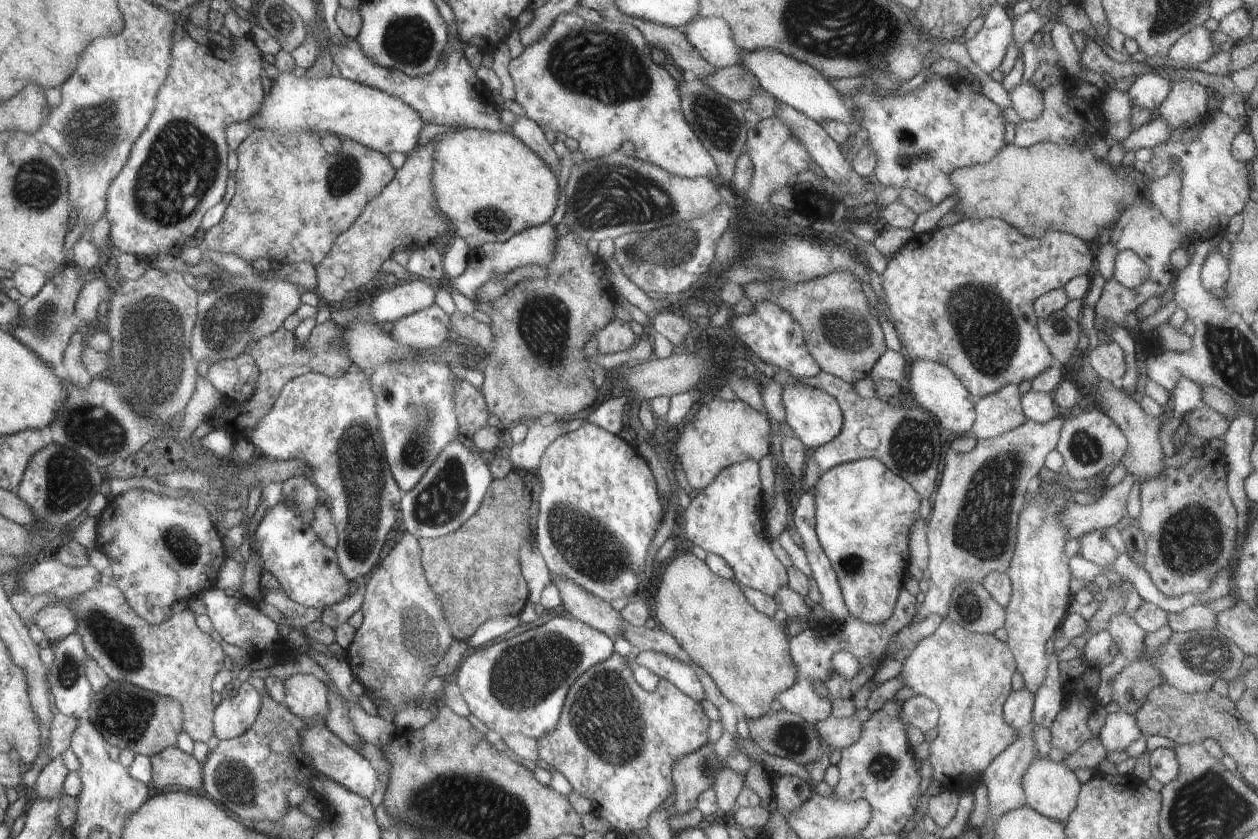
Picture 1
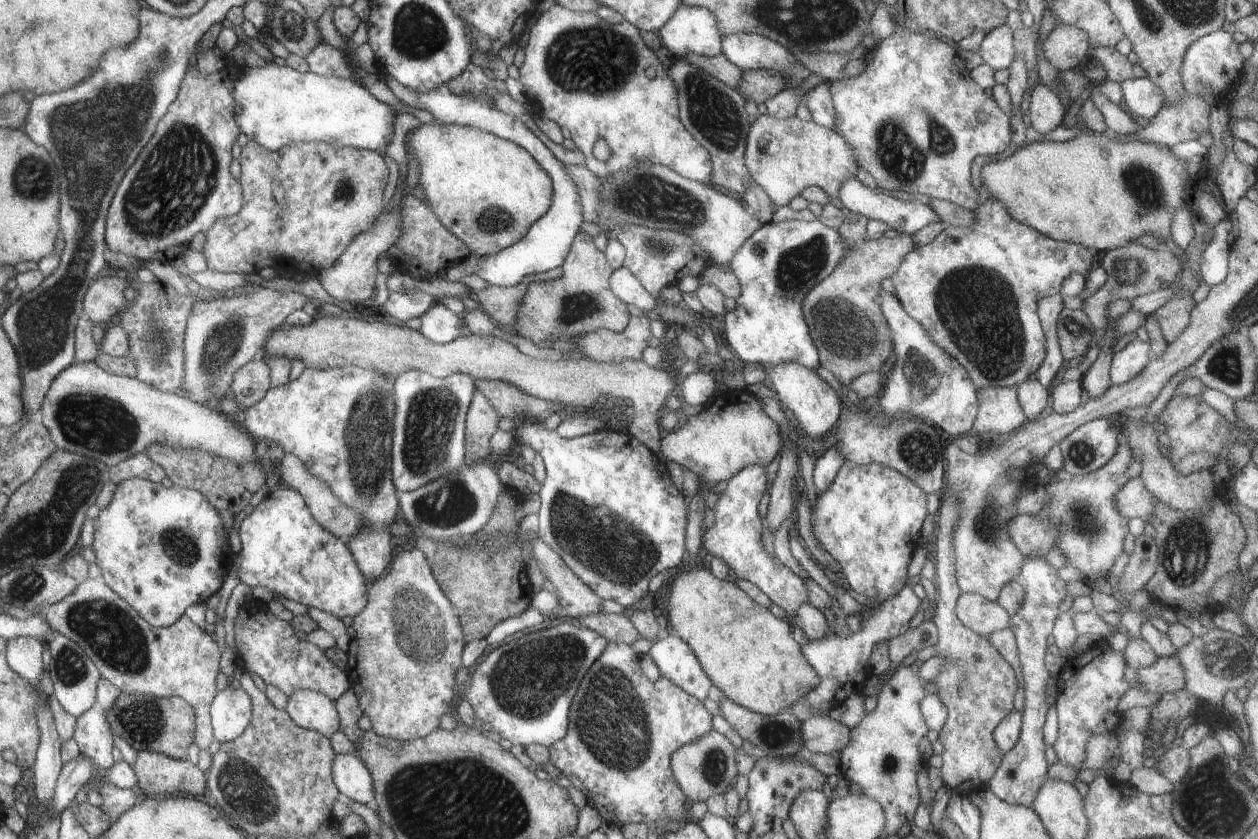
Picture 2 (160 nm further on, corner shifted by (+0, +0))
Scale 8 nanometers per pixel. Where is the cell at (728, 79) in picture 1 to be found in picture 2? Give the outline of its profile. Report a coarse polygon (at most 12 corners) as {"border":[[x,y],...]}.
{"border":[[744,71],[738,91],[765,103],[787,87],[782,73]]}

